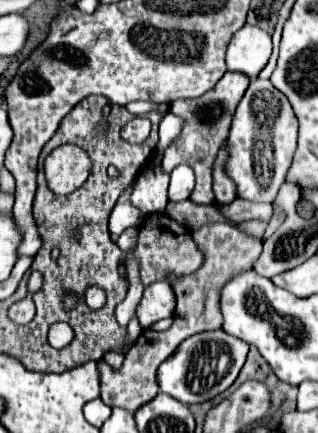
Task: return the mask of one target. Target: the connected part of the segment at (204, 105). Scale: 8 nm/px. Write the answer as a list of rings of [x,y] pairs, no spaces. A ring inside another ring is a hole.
[[[226,72],[220,82],[206,92],[204,96],[196,100],[176,100],[170,104],[170,112],[184,118],[184,130],[182,134],[172,142],[172,146],[164,152],[162,158],[162,170],[172,172],[178,164],[188,164],[196,174],[196,188],[192,192],[192,202],[196,204],[212,204],[214,192],[212,192],[212,164],[218,156],[220,146],[224,144],[224,138],[228,136],[228,126],[232,120],[232,114],[244,96],[244,90],[248,88],[250,80],[246,74],[240,72]]]

